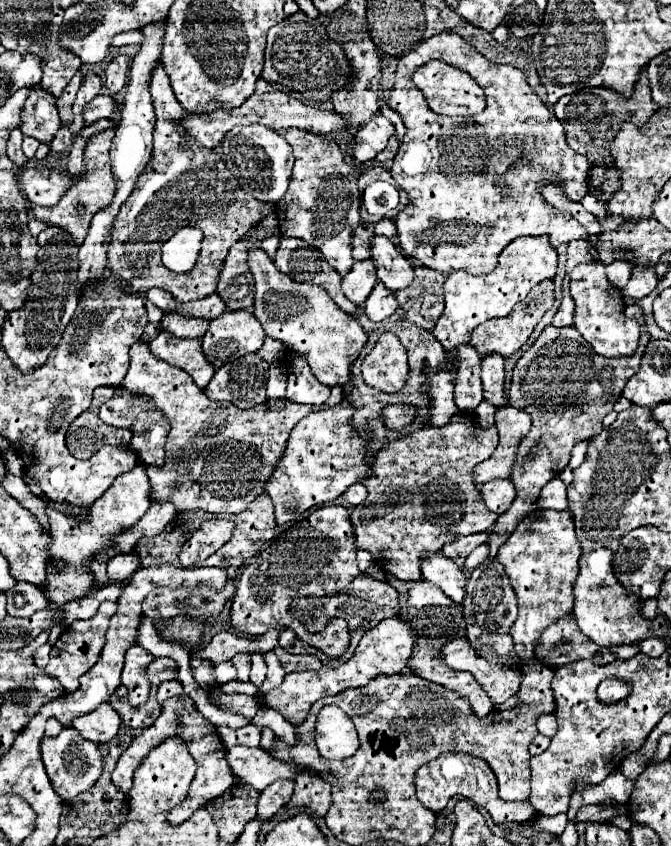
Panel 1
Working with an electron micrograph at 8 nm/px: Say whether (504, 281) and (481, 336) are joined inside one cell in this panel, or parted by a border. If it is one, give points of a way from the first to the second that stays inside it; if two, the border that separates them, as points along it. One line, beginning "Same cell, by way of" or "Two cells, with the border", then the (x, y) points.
Two cells, with the border (470, 342), (472, 331), (478, 325), (484, 324), (488, 319), (507, 317), (508, 313), (511, 313), (512, 309), (514, 309)

